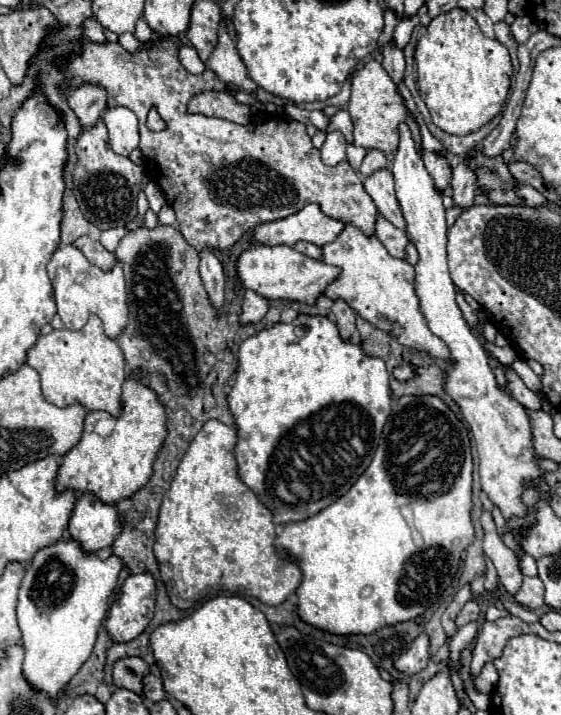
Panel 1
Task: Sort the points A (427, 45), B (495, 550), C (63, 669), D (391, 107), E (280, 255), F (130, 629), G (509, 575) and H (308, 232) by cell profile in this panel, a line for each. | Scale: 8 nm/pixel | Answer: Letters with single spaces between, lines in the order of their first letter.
A
B G
C
D
E
F
H

